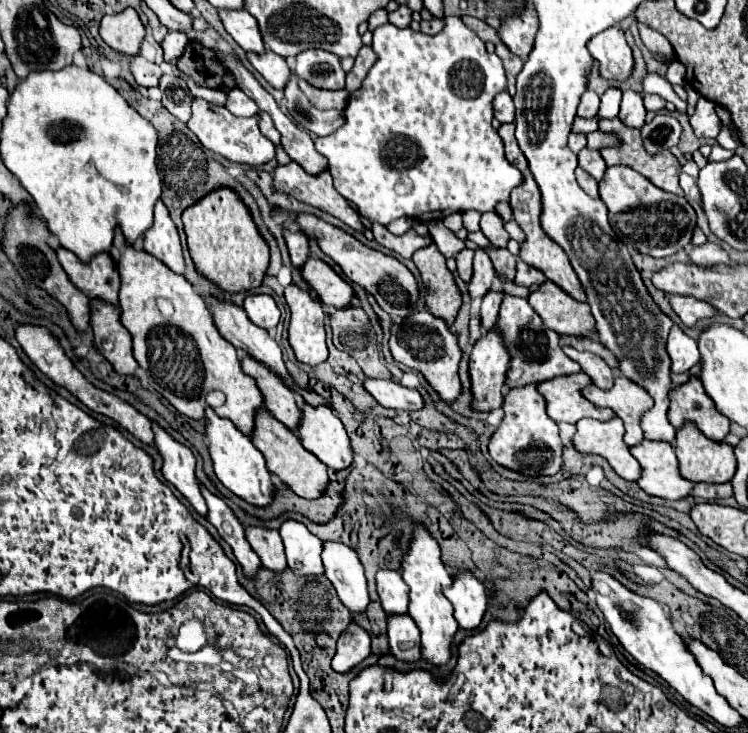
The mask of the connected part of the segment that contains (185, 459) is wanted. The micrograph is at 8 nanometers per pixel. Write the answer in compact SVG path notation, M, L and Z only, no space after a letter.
M152 422L152 432L154 432L156 450L164 458L164 468L162 468L164 478L182 492L182 496L194 506L194 510L198 514L206 516L206 502L200 494L198 480L194 474L196 458L194 458L192 450L180 442L176 442L158 422Z

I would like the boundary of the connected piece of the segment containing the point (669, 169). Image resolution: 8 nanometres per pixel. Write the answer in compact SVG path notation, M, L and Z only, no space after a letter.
M616 116L614 120L610 120L610 118L600 118L600 120L598 120L598 128L604 130L604 132L616 132L616 134L622 138L622 142L624 142L624 146L620 146L620 148L604 148L604 150L602 150L602 158L606 160L608 166L616 166L616 164L630 166L630 168L634 168L636 172L640 172L642 176L646 176L654 186L658 186L658 188L662 188L662 190L666 190L666 192L678 194L678 196L684 194L682 188L678 186L680 162L676 160L676 156L674 156L672 152L648 154L646 148L644 148L644 144L642 144L642 138L640 138L640 128L630 128L630 126L626 126L618 116Z

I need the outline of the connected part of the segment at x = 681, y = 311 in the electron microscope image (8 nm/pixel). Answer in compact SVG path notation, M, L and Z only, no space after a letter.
M672 296L670 298L670 304L674 308L674 312L680 316L680 320L686 324L686 326L694 326L698 324L700 320L716 320L720 318L720 312L708 302L704 300L698 300L698 298L688 298L688 296Z

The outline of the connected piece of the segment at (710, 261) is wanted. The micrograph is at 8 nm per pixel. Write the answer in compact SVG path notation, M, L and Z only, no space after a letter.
M706 242L704 246L696 246L694 252L690 254L690 260L696 266L704 266L704 268L718 266L718 264L732 264L728 254L718 244L712 244L712 242Z

